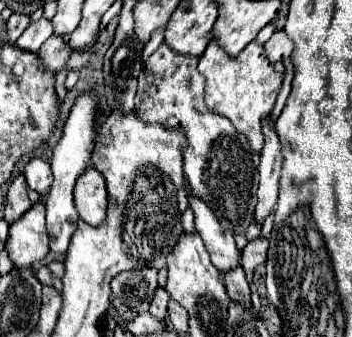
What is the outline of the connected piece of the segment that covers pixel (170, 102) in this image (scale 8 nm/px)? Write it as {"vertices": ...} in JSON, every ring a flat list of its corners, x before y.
{"vertices":[[166,43,160,45,138,75,136,115,144,123,158,123,166,129,182,129,186,133,188,149,184,151,184,173,192,187,192,195,198,195,214,211,224,229,244,233,254,221,258,155,226,117,206,107,204,79,196,65,198,57,180,55]]}

